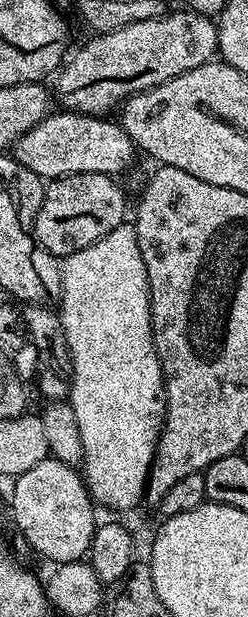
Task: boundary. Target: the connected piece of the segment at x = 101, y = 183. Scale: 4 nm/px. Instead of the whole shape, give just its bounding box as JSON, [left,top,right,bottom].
[33,173,126,259]

